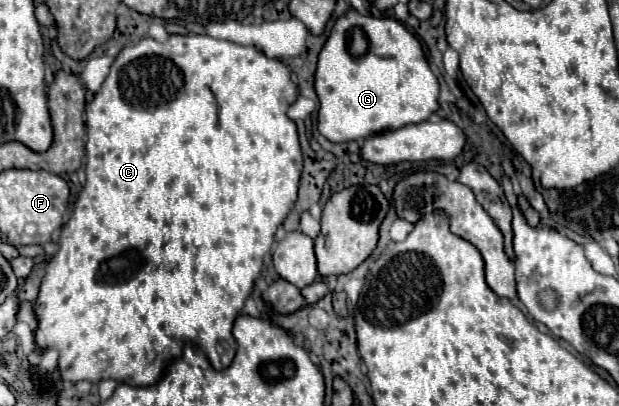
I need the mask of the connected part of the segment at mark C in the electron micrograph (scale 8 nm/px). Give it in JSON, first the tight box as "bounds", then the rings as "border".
{"bounds":[33,18,303,386],"border":[[[151,18],[151,24],[149,24],[149,30],[147,30],[147,36],[141,38],[135,46],[129,46],[129,48],[123,48],[113,66],[111,66],[111,72],[109,76],[105,78],[105,82],[101,84],[101,88],[95,92],[93,100],[87,104],[85,108],[85,126],[87,126],[87,144],[85,144],[85,186],[81,190],[81,194],[77,196],[77,202],[73,206],[73,212],[67,220],[67,224],[61,228],[61,234],[59,234],[59,248],[57,252],[51,256],[51,260],[47,262],[45,266],[45,276],[41,280],[41,286],[39,286],[39,296],[33,304],[33,310],[35,310],[35,316],[37,316],[37,330],[35,330],[35,348],[45,352],[45,350],[57,350],[59,352],[59,360],[57,360],[57,368],[59,368],[59,376],[61,380],[69,380],[69,382],[81,382],[81,380],[87,380],[87,382],[99,382],[99,380],[107,380],[107,378],[113,378],[117,382],[123,382],[123,384],[129,384],[129,386],[153,386],[157,384],[157,380],[163,376],[163,372],[171,366],[173,360],[179,358],[181,350],[183,350],[183,344],[187,342],[193,342],[197,344],[199,348],[203,348],[203,352],[207,354],[211,366],[215,370],[223,370],[227,368],[231,362],[233,362],[233,356],[235,356],[235,350],[237,350],[237,342],[231,334],[231,328],[233,328],[233,320],[235,316],[243,310],[243,302],[245,298],[251,294],[253,286],[255,286],[255,280],[263,268],[263,256],[269,252],[271,244],[273,244],[273,236],[275,236],[275,230],[277,226],[281,226],[281,222],[285,220],[285,216],[289,214],[289,210],[293,208],[295,200],[297,200],[297,186],[299,186],[299,176],[301,176],[301,168],[303,168],[303,158],[301,158],[301,148],[299,148],[299,138],[297,138],[297,128],[293,124],[293,120],[289,120],[285,116],[287,108],[295,102],[297,98],[297,86],[295,82],[291,82],[291,76],[289,76],[289,70],[283,62],[279,60],[273,60],[273,58],[267,58],[263,52],[259,52],[257,48],[253,46],[243,46],[243,44],[235,44],[235,42],[229,42],[229,40],[219,40],[219,38],[211,38],[211,36],[179,36],[179,34],[170,34],[167,32],[164,21],[160,18]]]}

